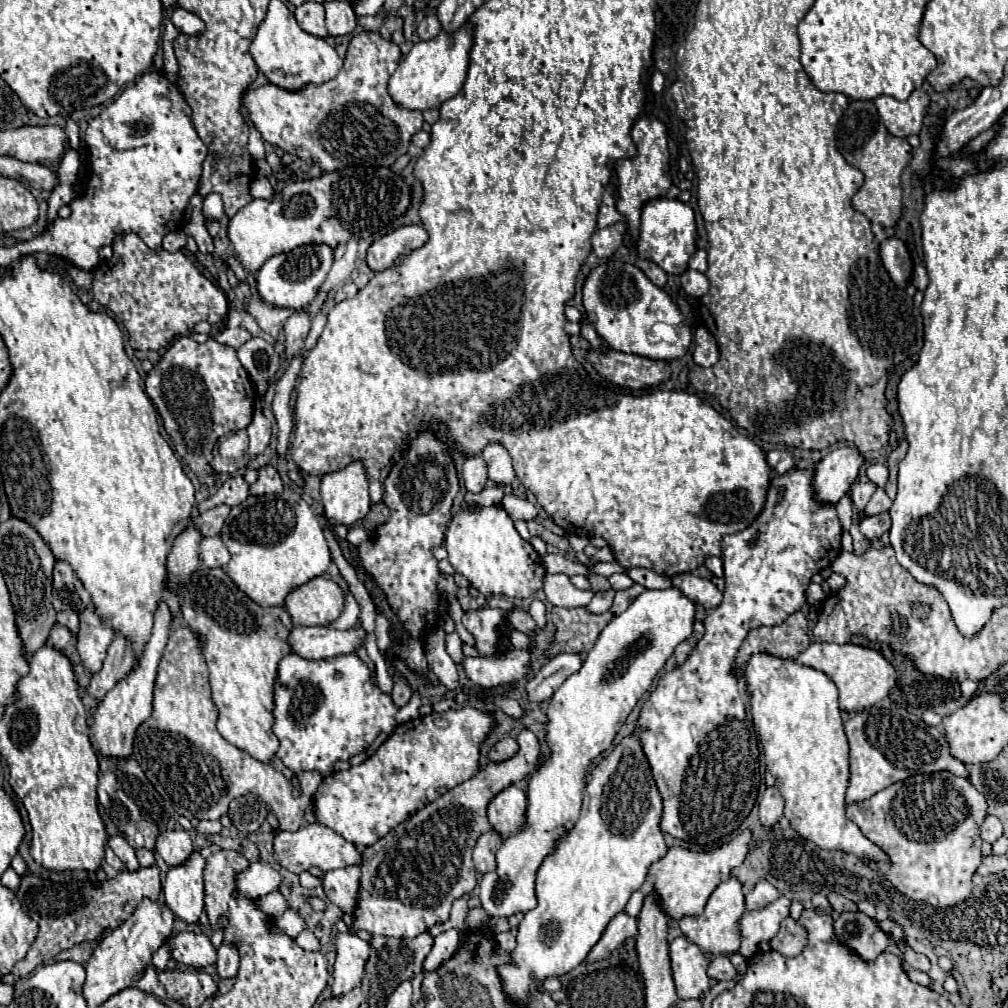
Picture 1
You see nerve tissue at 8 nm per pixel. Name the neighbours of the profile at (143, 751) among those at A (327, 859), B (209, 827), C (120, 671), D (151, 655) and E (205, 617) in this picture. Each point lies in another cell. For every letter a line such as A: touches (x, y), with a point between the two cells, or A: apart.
A: touches (290, 830)
B: touches (207, 819)
C: apart
D: touches (153, 689)
E: touches (214, 701)

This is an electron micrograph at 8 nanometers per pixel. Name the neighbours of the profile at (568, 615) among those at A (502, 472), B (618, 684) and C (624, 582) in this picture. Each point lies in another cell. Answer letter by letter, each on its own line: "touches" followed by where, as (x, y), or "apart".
A: apart
B: touches (612, 619)
C: touches (625, 589)

